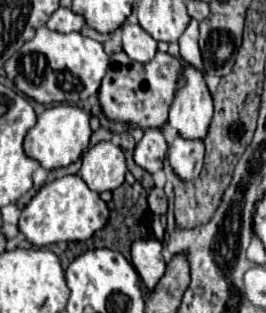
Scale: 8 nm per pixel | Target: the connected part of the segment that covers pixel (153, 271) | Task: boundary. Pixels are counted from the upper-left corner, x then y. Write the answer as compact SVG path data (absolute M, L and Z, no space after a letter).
M142 239L132 245L132 265L148 289L154 289L164 275L166 263L162 257L162 243L156 239Z

